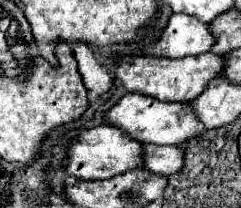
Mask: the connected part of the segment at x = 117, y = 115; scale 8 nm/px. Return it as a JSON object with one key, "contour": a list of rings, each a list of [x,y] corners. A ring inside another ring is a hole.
{"contour":[[[127,93],[109,113],[107,121],[111,125],[117,125],[119,129],[127,131],[133,139],[141,143],[157,143],[157,145],[183,145],[183,143],[167,143],[167,141],[189,141],[207,129],[201,127],[201,121],[193,113],[193,107],[189,103],[167,103],[157,101],[153,97],[141,95],[141,93]]]}

